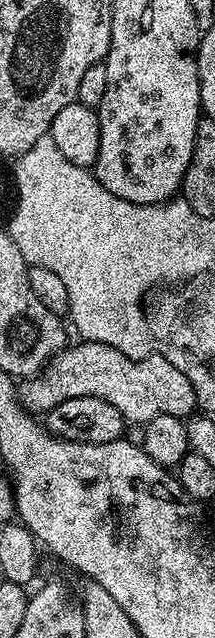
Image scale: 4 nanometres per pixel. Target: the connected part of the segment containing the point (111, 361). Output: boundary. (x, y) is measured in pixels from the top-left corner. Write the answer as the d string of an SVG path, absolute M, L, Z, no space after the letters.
M79 340L79 345L67 344L35 377L27 377L17 386L18 401L23 409L44 415L56 403L64 399L80 399L80 395L92 395L92 399L104 399L112 403L116 411L127 423L145 426L147 421L156 419L156 415L176 415L183 419L191 416L199 408L196 391L188 383L188 375L172 367L156 351L149 357L137 359L116 351L104 343Z

